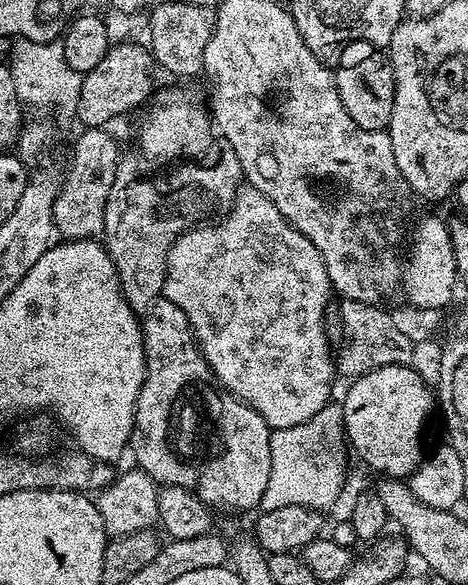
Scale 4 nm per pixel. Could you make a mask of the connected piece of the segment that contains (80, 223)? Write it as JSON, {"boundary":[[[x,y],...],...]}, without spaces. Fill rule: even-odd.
{"boundary":[[[83,128],[81,132],[66,173],[64,169],[62,190],[58,192],[54,204],[54,228],[57,236],[67,241],[88,241],[102,237],[108,191],[112,191],[114,176],[120,167],[118,145],[113,135],[106,133],[110,131],[105,128]]]}

